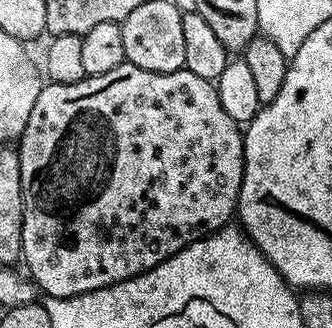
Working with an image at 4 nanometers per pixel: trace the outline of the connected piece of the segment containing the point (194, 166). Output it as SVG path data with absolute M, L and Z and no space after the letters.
M125 63L114 67L112 71L103 72L102 75L85 76L78 83L45 84L18 140L18 152L24 208L20 244L22 261L23 264L28 264L27 276L50 297L73 297L86 291L98 291L102 287L122 283L126 279L142 275L148 269L158 267L158 263L170 259L170 255L182 251L182 247L223 229L236 213L236 200L240 198L244 178L244 135L241 126L230 119L226 111L222 111L215 84L206 79L198 79L198 75L185 68L173 73L155 73L142 71L142 67Z

